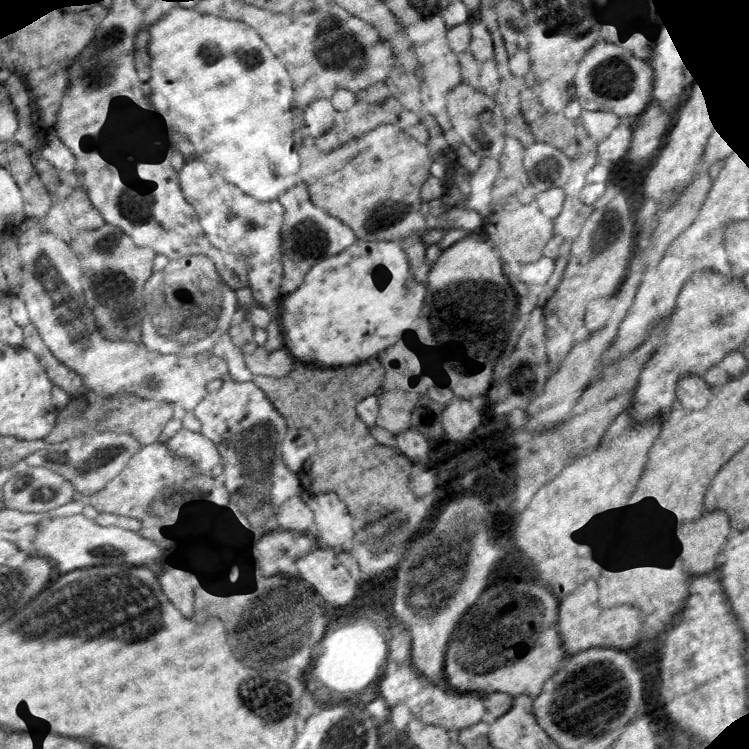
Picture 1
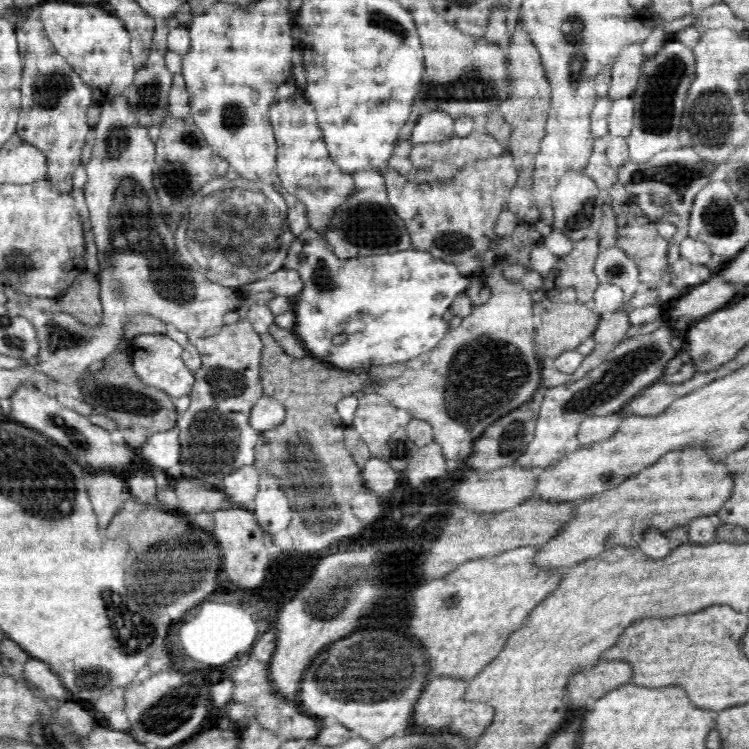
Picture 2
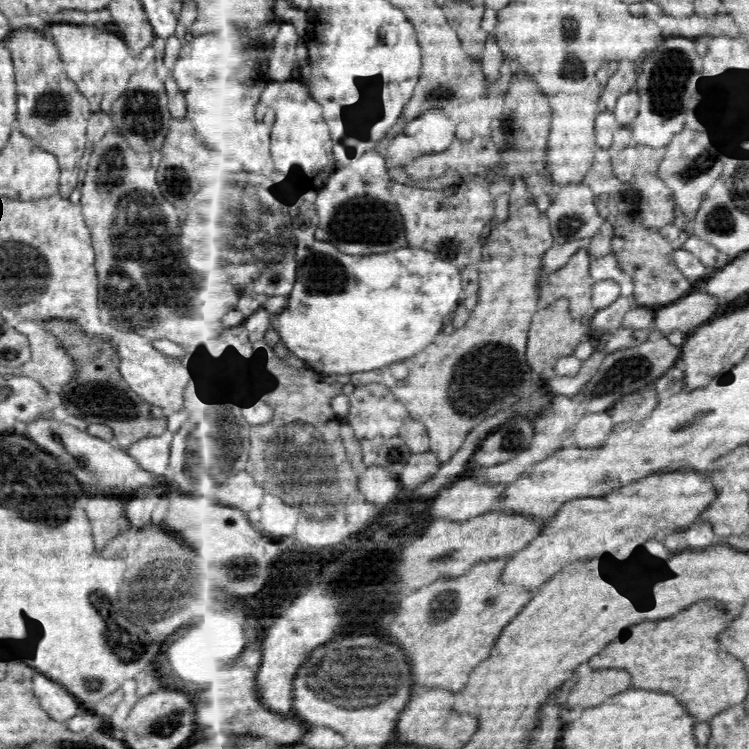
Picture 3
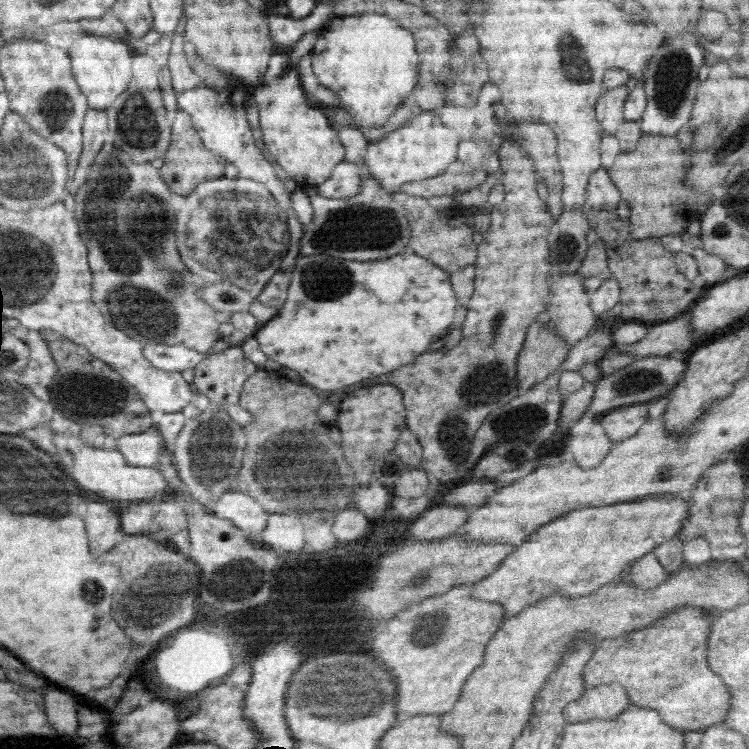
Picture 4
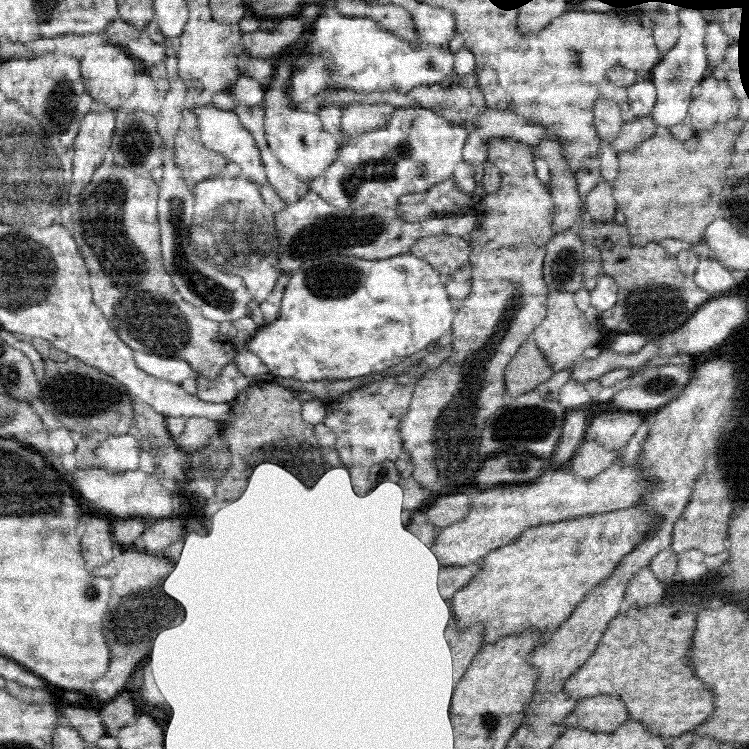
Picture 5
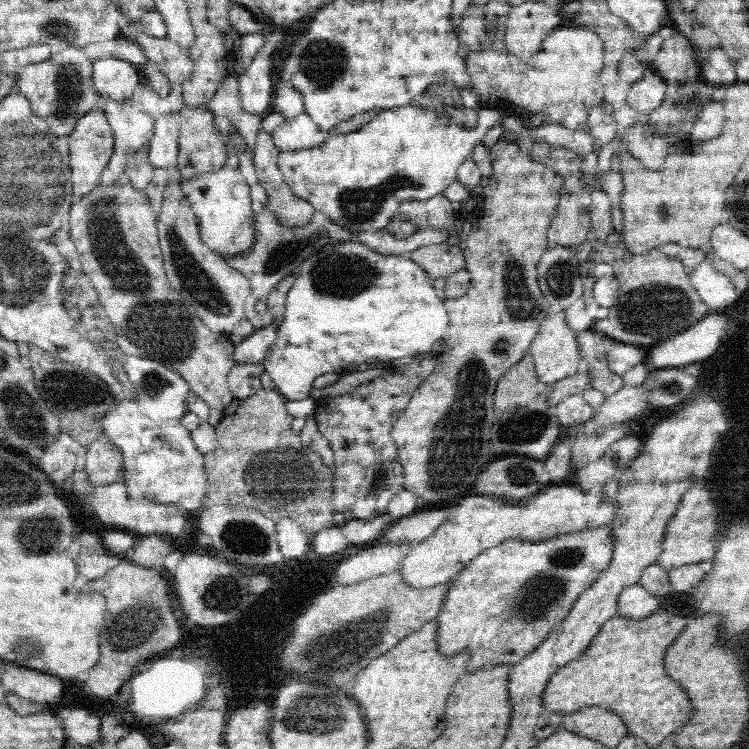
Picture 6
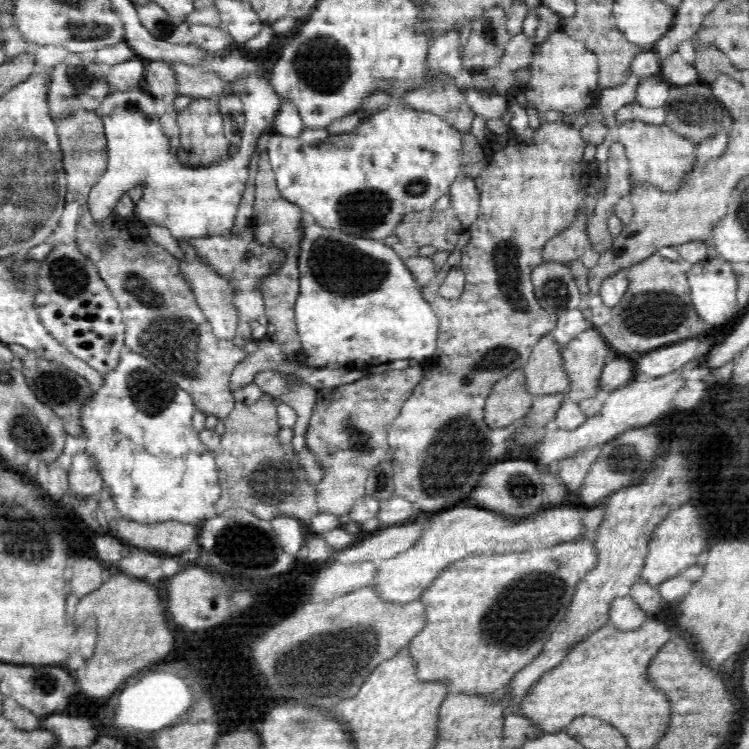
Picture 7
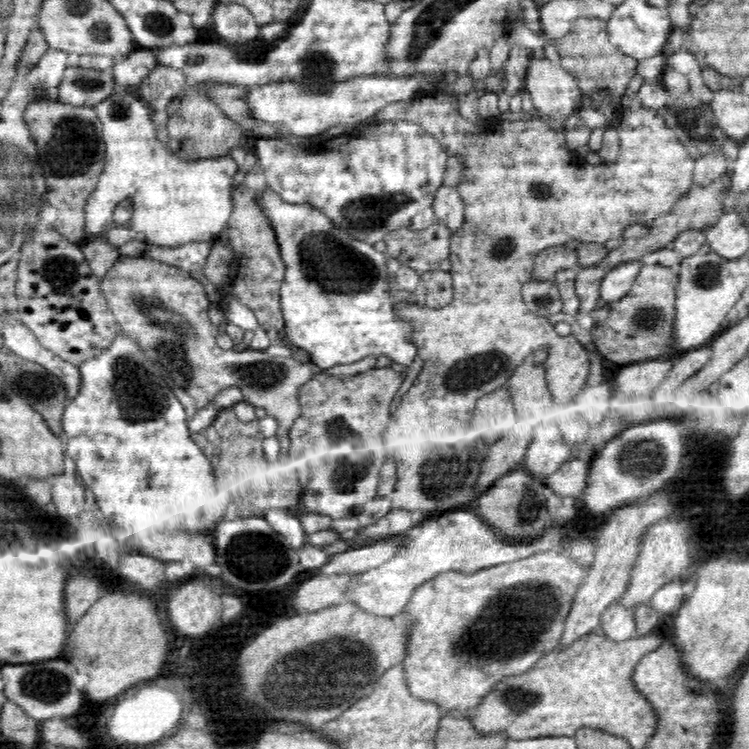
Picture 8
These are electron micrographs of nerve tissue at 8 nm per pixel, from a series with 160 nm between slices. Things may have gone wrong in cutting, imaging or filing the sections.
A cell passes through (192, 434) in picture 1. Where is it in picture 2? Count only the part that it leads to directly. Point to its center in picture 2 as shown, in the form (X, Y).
(159, 359)

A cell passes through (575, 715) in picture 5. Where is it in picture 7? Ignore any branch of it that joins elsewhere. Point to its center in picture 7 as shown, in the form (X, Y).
(605, 739)

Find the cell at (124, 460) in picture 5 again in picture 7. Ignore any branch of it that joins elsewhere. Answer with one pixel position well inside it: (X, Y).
(87, 481)

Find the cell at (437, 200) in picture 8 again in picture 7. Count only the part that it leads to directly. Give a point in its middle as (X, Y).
(465, 196)

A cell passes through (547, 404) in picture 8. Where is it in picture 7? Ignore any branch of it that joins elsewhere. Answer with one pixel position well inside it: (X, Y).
(546, 368)

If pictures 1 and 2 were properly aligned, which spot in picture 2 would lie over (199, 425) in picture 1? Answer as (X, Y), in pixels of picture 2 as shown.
(194, 344)

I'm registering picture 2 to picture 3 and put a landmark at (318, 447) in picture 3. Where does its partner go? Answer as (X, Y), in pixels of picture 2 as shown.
(318, 452)

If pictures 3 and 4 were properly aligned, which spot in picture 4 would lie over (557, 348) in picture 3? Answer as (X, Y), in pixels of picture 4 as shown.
(557, 353)

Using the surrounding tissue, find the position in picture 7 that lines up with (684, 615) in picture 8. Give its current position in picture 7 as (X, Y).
(677, 616)

